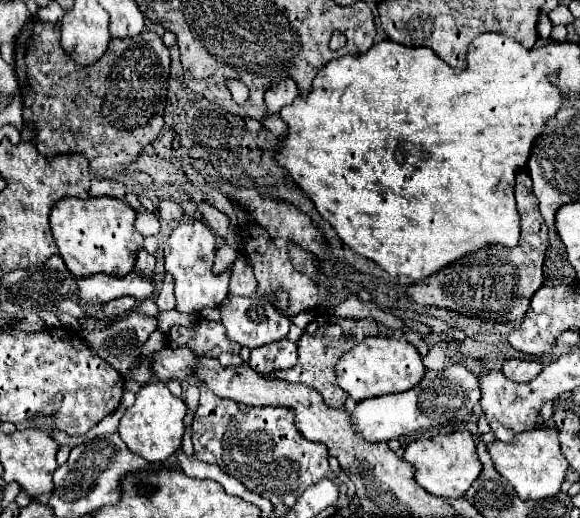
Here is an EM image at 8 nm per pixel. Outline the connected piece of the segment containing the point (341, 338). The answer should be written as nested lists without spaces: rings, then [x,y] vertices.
[[[326,313],[316,315],[314,321],[304,329],[302,337],[298,339],[298,363],[292,369],[286,369],[286,371],[272,371],[270,377],[278,377],[278,379],[292,381],[292,383],[304,383],[308,387],[314,387],[324,397],[324,403],[328,407],[342,407],[348,395],[346,395],[344,389],[340,389],[336,385],[334,367],[346,351],[356,347],[362,339],[374,337],[374,335],[378,335],[378,325],[370,317],[342,319],[342,317],[336,317],[336,315],[326,315]]]

